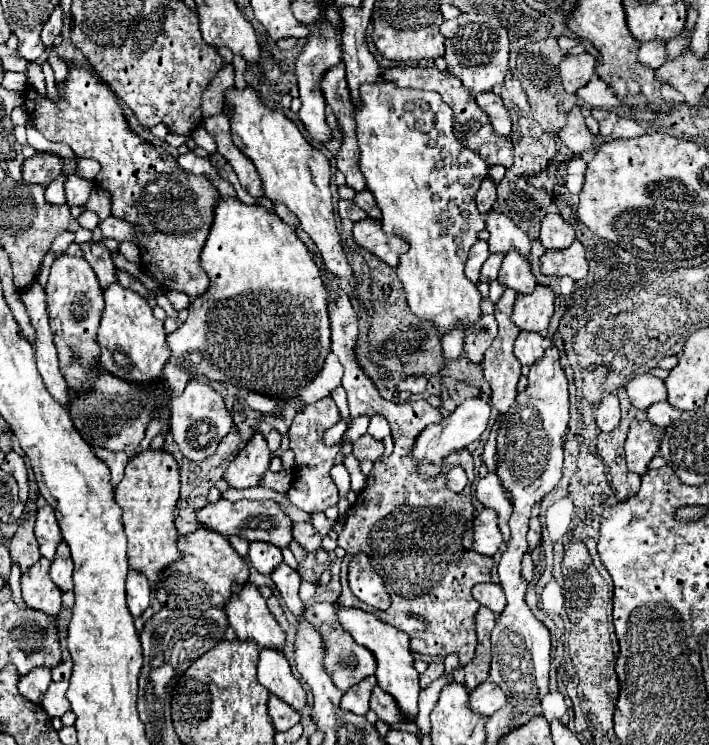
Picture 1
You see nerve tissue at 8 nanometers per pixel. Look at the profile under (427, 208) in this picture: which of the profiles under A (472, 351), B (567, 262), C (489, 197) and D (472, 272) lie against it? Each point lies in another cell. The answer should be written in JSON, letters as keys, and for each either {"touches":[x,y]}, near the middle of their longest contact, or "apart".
{"A":{"touches":[475,322]},"B":"apart","C":{"touches":[476,195]},"D":{"touches":[465,265]}}

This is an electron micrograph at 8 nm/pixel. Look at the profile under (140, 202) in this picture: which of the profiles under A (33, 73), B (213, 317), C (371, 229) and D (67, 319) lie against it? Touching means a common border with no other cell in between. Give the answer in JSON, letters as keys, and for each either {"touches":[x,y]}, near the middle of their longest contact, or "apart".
{"A":{"touches":[36,89]},"B":{"touches":[202,249]},"C":"apart","D":"apart"}

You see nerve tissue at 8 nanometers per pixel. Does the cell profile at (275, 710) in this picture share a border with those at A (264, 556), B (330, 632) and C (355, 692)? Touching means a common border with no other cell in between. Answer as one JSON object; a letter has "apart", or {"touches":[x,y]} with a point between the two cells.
{"A":"apart","B":"apart","C":"apart"}

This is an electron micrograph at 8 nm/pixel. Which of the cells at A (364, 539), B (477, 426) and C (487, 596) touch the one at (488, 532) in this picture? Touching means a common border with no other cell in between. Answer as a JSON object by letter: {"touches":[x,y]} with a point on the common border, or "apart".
{"A":{"touches":[472,542]},"B":"apart","C":"apart"}

